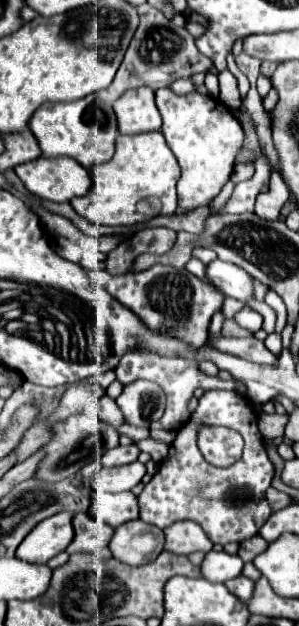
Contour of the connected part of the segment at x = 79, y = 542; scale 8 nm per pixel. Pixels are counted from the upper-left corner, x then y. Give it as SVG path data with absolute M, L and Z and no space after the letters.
M76 513L72 519L74 539L68 545L68 553L94 553L108 545L114 529L110 525L94 521L88 513Z

